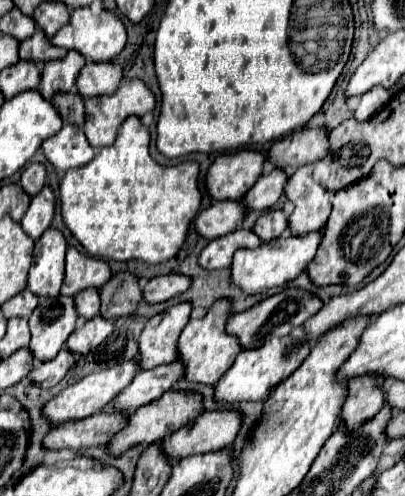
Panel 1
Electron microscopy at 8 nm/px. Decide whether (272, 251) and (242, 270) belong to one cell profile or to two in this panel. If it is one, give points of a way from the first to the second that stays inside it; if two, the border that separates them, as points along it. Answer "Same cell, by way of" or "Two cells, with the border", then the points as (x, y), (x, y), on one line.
Same cell, by way of (247, 280)

